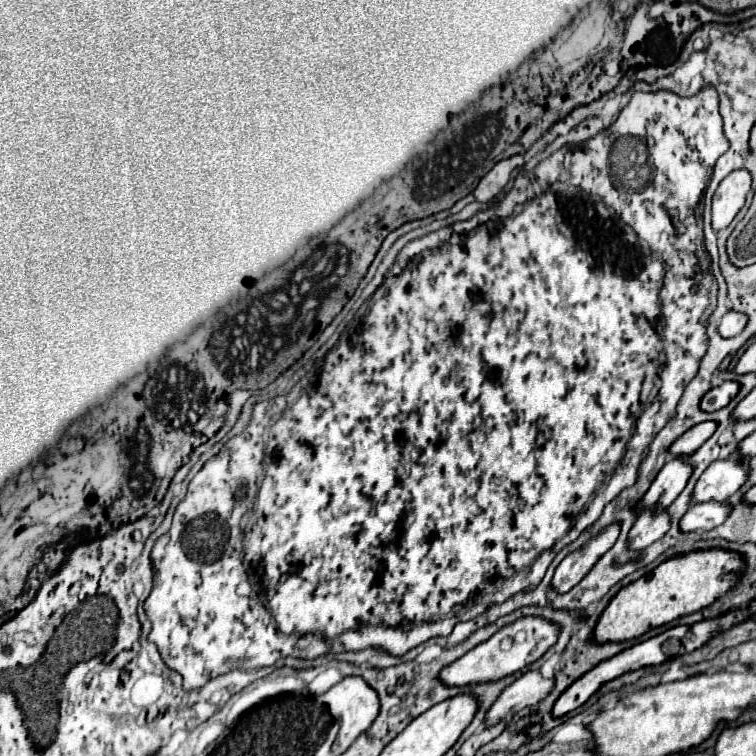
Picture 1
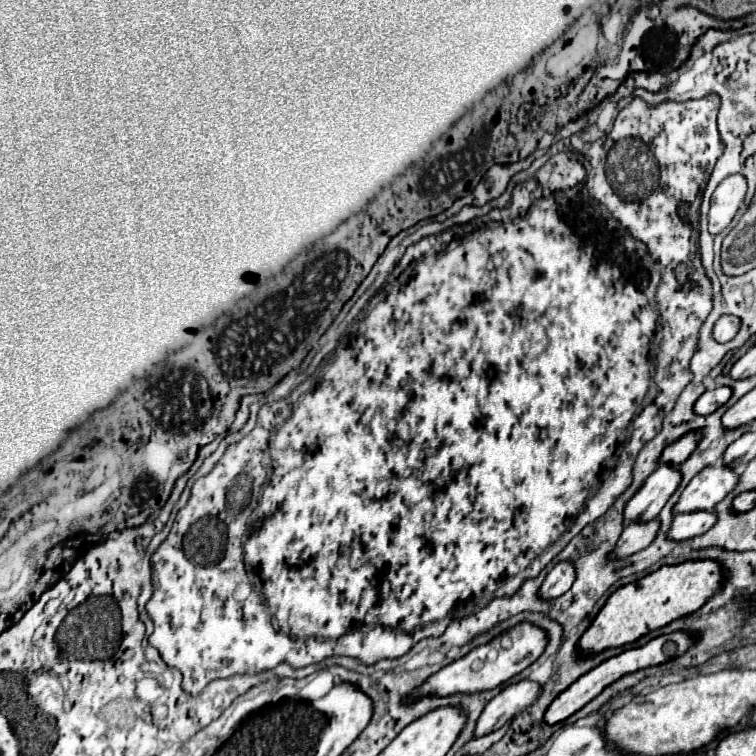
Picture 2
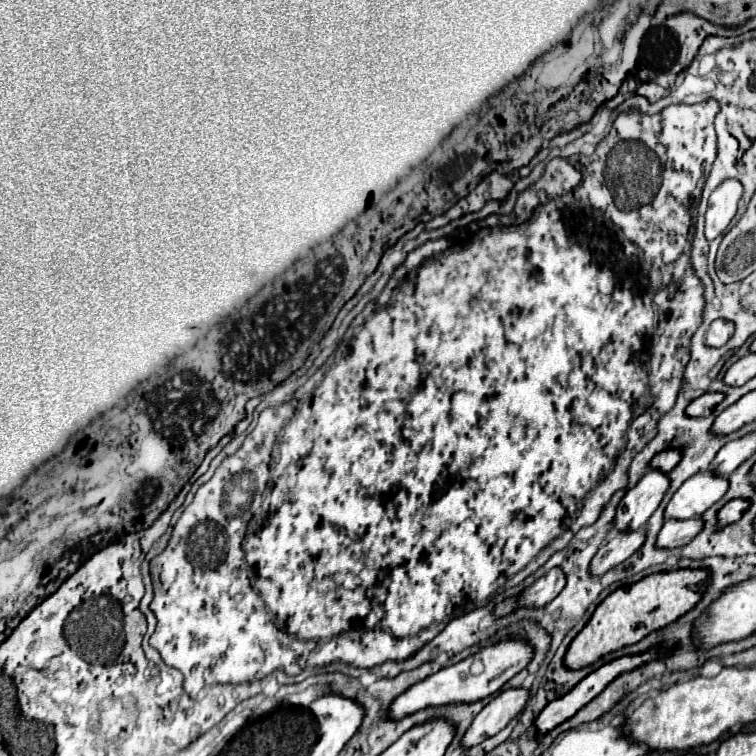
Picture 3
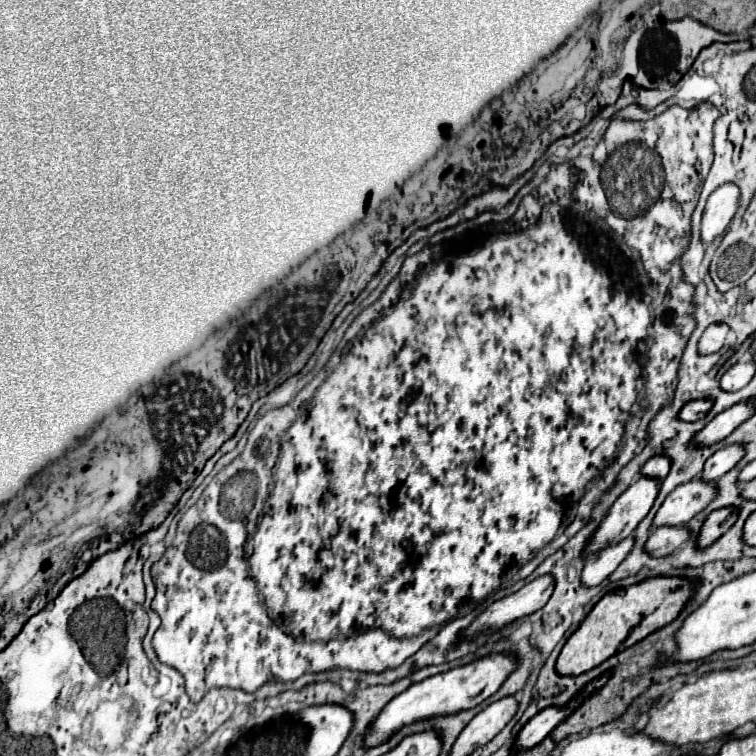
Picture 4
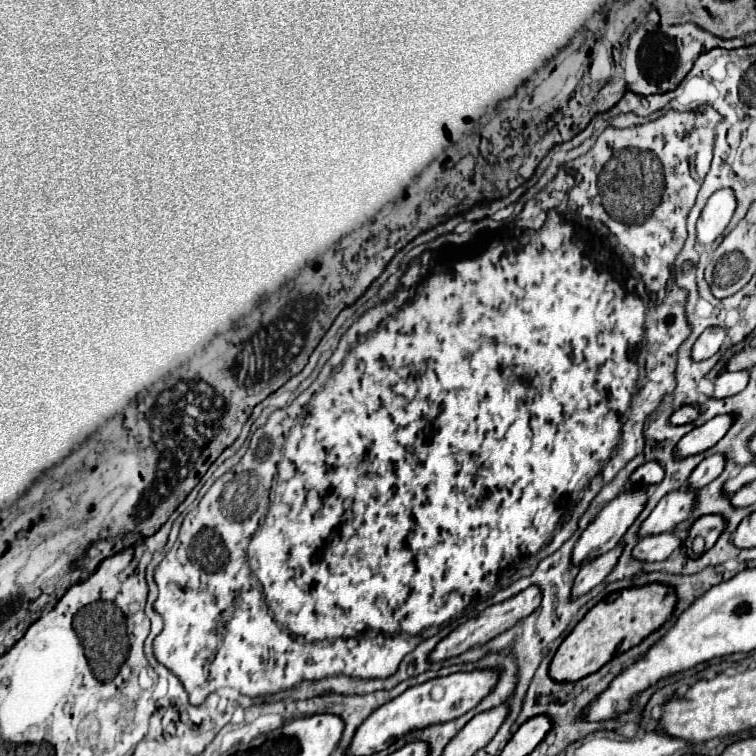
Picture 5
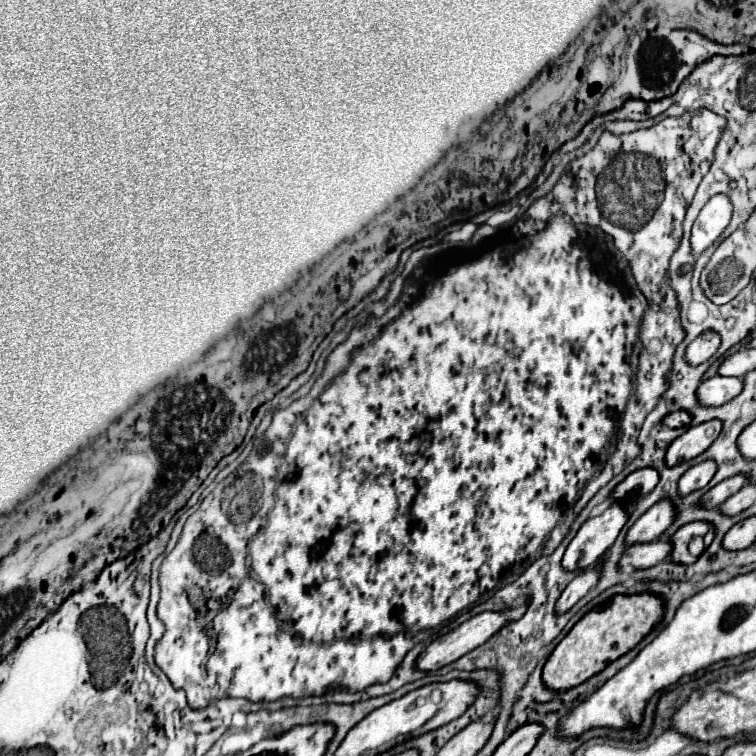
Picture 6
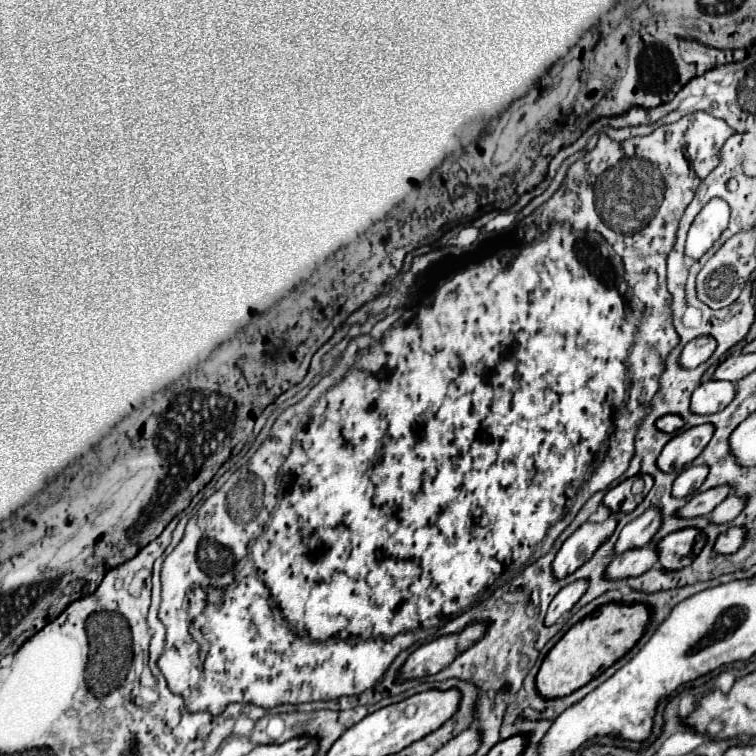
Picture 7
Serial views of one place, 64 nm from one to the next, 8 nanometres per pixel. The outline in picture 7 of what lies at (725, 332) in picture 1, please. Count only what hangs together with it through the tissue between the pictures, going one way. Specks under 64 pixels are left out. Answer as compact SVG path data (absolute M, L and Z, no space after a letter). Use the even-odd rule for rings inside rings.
M698 336L684 346L680 364L684 368L696 368L704 364L714 354L714 350L716 350L716 340L712 336Z

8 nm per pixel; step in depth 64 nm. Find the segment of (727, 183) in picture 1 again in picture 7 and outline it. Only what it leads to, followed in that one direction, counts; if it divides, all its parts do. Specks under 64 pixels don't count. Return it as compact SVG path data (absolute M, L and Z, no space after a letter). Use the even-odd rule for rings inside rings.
M712 198L694 218L688 240L686 240L686 256L698 260L728 228L730 206L722 198Z

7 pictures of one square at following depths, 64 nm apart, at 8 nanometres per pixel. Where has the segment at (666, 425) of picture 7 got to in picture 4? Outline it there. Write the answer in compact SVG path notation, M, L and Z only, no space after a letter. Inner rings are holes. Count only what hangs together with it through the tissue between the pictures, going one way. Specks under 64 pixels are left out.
M704 398L704 400L692 400L688 402L682 410L680 410L680 418L682 420L688 420L688 422L694 422L694 420L700 420L708 414L708 410L714 406L714 402L710 398Z

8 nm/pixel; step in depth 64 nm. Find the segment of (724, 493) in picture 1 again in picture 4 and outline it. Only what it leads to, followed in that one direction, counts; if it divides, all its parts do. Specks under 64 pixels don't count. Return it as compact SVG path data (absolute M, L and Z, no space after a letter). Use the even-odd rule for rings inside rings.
M694 478L686 484L680 484L674 492L668 494L664 504L660 506L660 510L654 518L654 526L686 524L698 512L702 512L716 496L718 496L718 488L714 482Z

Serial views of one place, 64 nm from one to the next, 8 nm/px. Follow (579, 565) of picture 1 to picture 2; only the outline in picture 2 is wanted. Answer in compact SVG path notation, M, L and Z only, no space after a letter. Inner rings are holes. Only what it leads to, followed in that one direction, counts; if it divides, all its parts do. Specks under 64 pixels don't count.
M564 560L564 562L558 562L550 574L546 576L542 588L540 588L540 598L544 600L552 600L552 598L558 598L562 596L564 592L570 590L570 586L574 584L576 580L576 568L574 568L574 562L570 560Z

